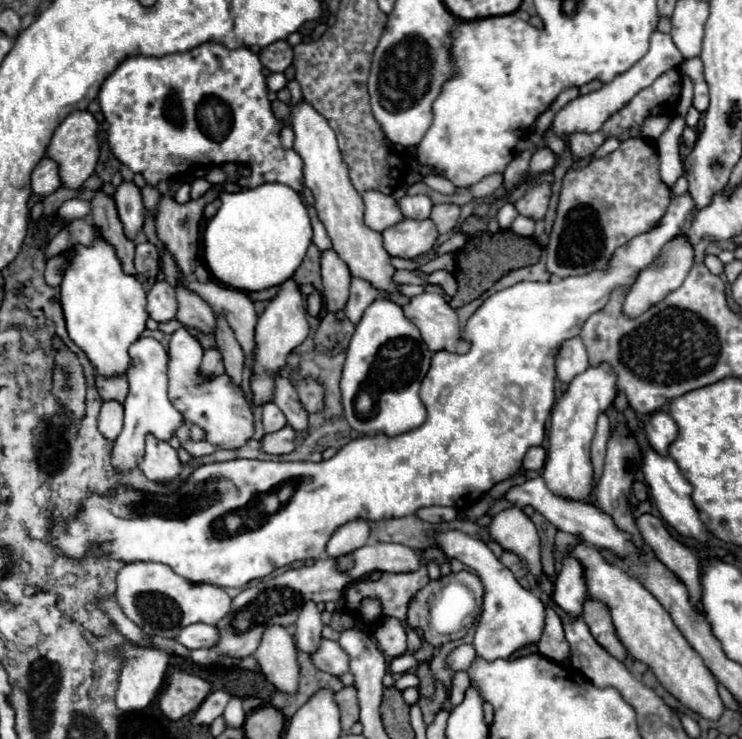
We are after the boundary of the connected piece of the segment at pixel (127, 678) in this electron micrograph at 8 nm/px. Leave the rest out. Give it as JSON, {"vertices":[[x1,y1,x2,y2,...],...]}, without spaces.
{"vertices":[[123,647,125,665,119,677,117,707,125,713,135,709,147,709,161,693,169,657,161,649,143,649,143,647]]}

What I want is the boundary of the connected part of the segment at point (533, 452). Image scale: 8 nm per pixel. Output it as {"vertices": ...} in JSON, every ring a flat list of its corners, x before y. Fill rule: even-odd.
{"vertices":[[531,447,523,459,525,471,539,471,545,463,545,449,543,447]]}

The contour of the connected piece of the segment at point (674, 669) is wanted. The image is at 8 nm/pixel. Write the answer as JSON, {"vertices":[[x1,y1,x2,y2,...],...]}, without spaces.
{"vertices":[[577,543,573,549,569,549,567,555,583,565,589,599,601,601,609,607,617,637,625,645,627,653,631,653,633,659,645,663,655,673,657,681,687,709,699,713,703,719,717,721,725,711,723,701,717,693,717,681,713,673,705,667,699,653,677,629,671,615,661,607,661,603,623,567,619,567,617,563,609,563,603,551,587,543]]}

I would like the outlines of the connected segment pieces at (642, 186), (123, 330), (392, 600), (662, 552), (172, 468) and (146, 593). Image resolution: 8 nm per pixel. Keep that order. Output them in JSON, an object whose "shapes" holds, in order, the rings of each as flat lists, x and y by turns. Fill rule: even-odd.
{"shapes":[[[627,139,613,153,591,159,583,169,569,169,563,177,557,217,549,235,547,271,569,277,607,267,611,251,655,227,669,201,671,191,659,177,657,149,647,139]],[[101,237,91,247,77,245,73,249,75,259,61,281,61,307,69,337,87,355,97,375,107,379,115,375,123,377,133,365,129,345,141,337,149,319,143,285,135,277,123,275,115,249]],[[423,561,419,571,413,573,383,573,377,581,359,581,347,587,347,607,355,609,367,597,377,597,383,605,383,615,405,621,411,597,429,583,427,565]],[[645,513,637,519,637,529,643,535,643,541,655,551,657,559,667,565,687,587,689,601,693,607,699,605,701,585,699,585,699,559,691,553,689,547,679,543,669,535,663,521]],[[149,435,147,447,145,447,145,457,143,457,143,463,139,465,139,469,145,473,147,479,167,485,181,475,183,465,177,457,177,451,169,443,151,439,151,435]],[[127,563,117,575,117,603,123,609,123,613,131,621,135,621,149,637,155,637,155,635,171,637,171,635,177,635,181,627,193,625,193,623,215,625,231,609,231,597,225,593,223,587,217,587,211,583,191,583,163,563]]]}

